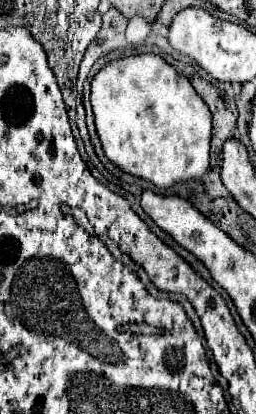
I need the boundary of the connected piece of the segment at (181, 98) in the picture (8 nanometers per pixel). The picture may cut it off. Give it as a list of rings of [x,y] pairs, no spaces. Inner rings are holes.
[[[133,55],[105,65],[91,81],[91,107],[101,147],[123,173],[151,181],[159,189],[201,179],[209,169],[211,111],[195,93],[189,79],[167,65],[159,55]]]

